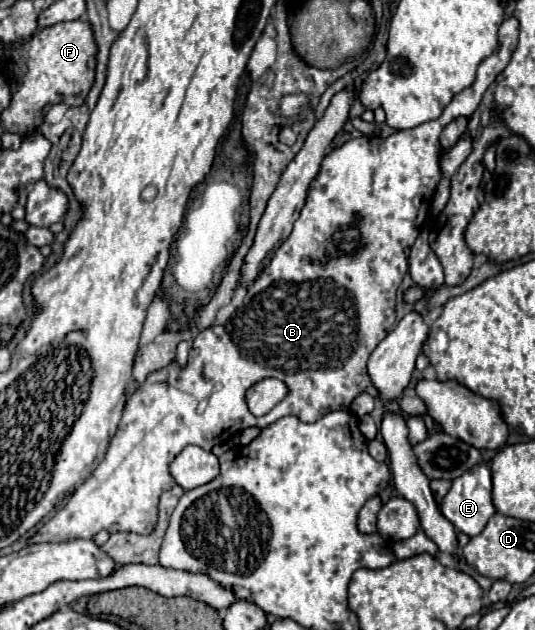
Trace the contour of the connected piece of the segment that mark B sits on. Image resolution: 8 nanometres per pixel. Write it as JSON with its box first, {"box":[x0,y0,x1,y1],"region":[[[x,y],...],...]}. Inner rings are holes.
{"box":[27,17,519,543],"region":[[[509,17],[505,19],[501,25],[499,25],[499,47],[497,51],[493,51],[487,59],[483,59],[483,63],[479,65],[477,69],[477,79],[471,87],[463,89],[461,93],[457,93],[451,101],[451,105],[447,105],[447,109],[443,111],[443,115],[435,121],[429,121],[429,123],[423,123],[423,125],[417,125],[415,129],[405,129],[405,131],[397,131],[393,135],[389,135],[387,139],[383,137],[359,137],[359,139],[351,139],[347,141],[345,145],[337,147],[337,149],[331,149],[325,159],[321,161],[321,171],[315,175],[315,179],[311,181],[309,185],[309,191],[307,191],[307,201],[301,209],[301,215],[299,219],[293,223],[293,231],[291,235],[285,239],[285,243],[275,251],[275,255],[271,257],[271,263],[257,275],[257,279],[253,281],[253,285],[247,289],[247,295],[245,295],[245,301],[243,301],[243,307],[237,309],[237,313],[221,327],[207,327],[203,333],[199,333],[195,339],[193,339],[193,347],[191,347],[191,353],[189,353],[189,361],[185,367],[179,367],[179,363],[171,363],[159,371],[153,371],[149,373],[149,377],[137,387],[137,391],[127,399],[127,405],[125,405],[125,411],[123,411],[123,417],[121,417],[121,423],[119,423],[119,431],[115,433],[115,437],[111,439],[111,445],[109,445],[109,451],[105,455],[105,461],[93,471],[93,475],[69,497],[67,505],[63,509],[59,509],[45,525],[41,525],[37,529],[35,535],[31,535],[27,541],[29,543],[43,543],[43,541],[69,541],[69,539],[91,539],[95,537],[101,529],[109,531],[109,533],[151,533],[155,529],[155,521],[157,521],[157,513],[159,513],[159,495],[163,491],[169,491],[171,487],[175,487],[173,481],[167,481],[167,477],[172,477],[169,472],[169,463],[175,459],[175,455],[185,449],[185,445],[197,445],[205,451],[211,451],[215,445],[225,443],[239,431],[247,429],[247,427],[257,427],[257,429],[263,429],[263,425],[271,425],[271,421],[277,421],[279,417],[285,417],[285,415],[297,415],[301,421],[317,421],[323,413],[329,413],[329,411],[339,411],[339,409],[349,409],[351,401],[359,395],[359,393],[369,393],[373,399],[379,399],[379,391],[373,387],[365,367],[367,367],[367,359],[371,355],[371,351],[375,349],[375,345],[387,335],[387,331],[395,325],[395,293],[397,293],[397,287],[401,285],[401,279],[403,275],[407,273],[407,255],[405,255],[405,249],[409,249],[417,235],[419,235],[419,227],[421,223],[425,221],[427,217],[427,211],[433,203],[433,195],[435,195],[435,189],[437,189],[437,183],[441,179],[441,171],[439,171],[439,153],[441,153],[441,145],[439,145],[439,135],[443,131],[443,127],[453,121],[455,117],[469,117],[477,105],[481,103],[481,97],[485,93],[485,89],[495,81],[495,77],[507,67],[509,59],[511,59],[511,53],[515,51],[517,47],[517,35],[519,35],[519,21],[515,17]],[[359,213],[361,215],[361,221],[359,221],[359,231],[361,231],[361,237],[365,239],[365,247],[359,251],[359,253],[339,253],[335,249],[335,243],[331,241],[331,235],[335,233],[335,229],[345,229],[347,225],[351,225],[351,219],[353,215]],[[265,377],[275,377],[275,379],[281,379],[283,383],[287,383],[289,387],[289,395],[277,403],[277,407],[273,411],[269,411],[267,415],[263,417],[255,417],[249,413],[247,409],[247,403],[243,401],[245,397],[245,391],[255,385],[257,381],[265,379]]]}

